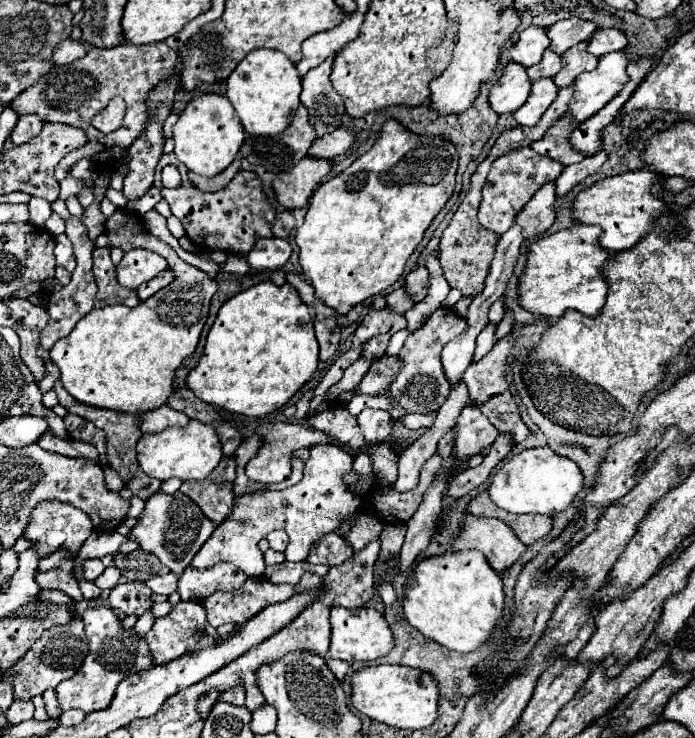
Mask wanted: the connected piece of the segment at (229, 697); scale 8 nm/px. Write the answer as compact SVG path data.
M234 685L226 691L222 691L222 699L232 705L244 705L244 685Z

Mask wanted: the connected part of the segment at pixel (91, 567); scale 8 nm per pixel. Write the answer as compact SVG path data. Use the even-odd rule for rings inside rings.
M90 559L84 563L84 577L90 581L94 581L98 575L102 575L102 571L104 571L104 565L100 559Z

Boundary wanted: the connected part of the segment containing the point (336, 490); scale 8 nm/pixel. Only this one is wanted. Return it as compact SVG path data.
M314 445L304 467L304 477L296 485L282 491L258 491L252 495L236 497L234 511L226 517L222 525L212 533L212 537L202 545L202 549L190 561L194 569L208 569L220 561L228 561L240 567L248 577L260 577L266 567L263 552L258 549L258 541L274 529L284 529L289 543L284 551L285 559L301 562L308 557L314 543L322 535L334 531L346 513L362 505L362 497L354 495L346 483L344 475L352 471L354 457L340 449L338 445Z

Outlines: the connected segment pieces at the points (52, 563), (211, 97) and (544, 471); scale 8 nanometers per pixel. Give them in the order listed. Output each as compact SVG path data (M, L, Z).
M62 549L62 551L58 551L58 553L52 553L50 557L40 559L40 561L38 561L38 569L36 569L36 573L44 573L46 569L56 569L66 557L68 557L68 549Z
M204 93L194 97L186 109L180 113L180 119L174 127L176 157L194 173L204 177L214 177L222 173L238 155L240 145L244 143L244 129L234 113L230 101L218 93Z
M548 445L524 449L502 463L502 467L494 473L492 485L488 489L490 499L510 511L510 513L538 513L552 517L554 513L566 511L576 495L584 489L584 475L578 465L562 455L556 455Z

